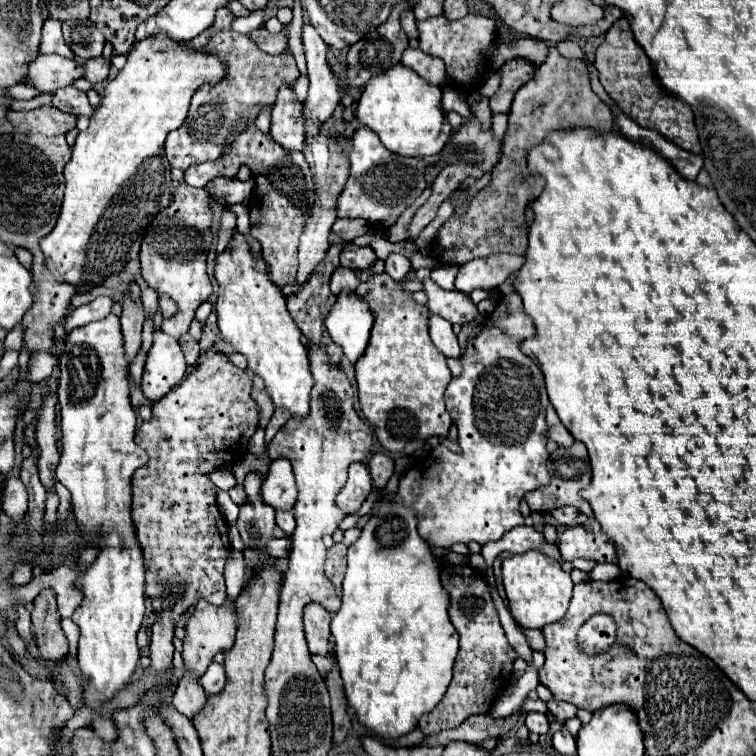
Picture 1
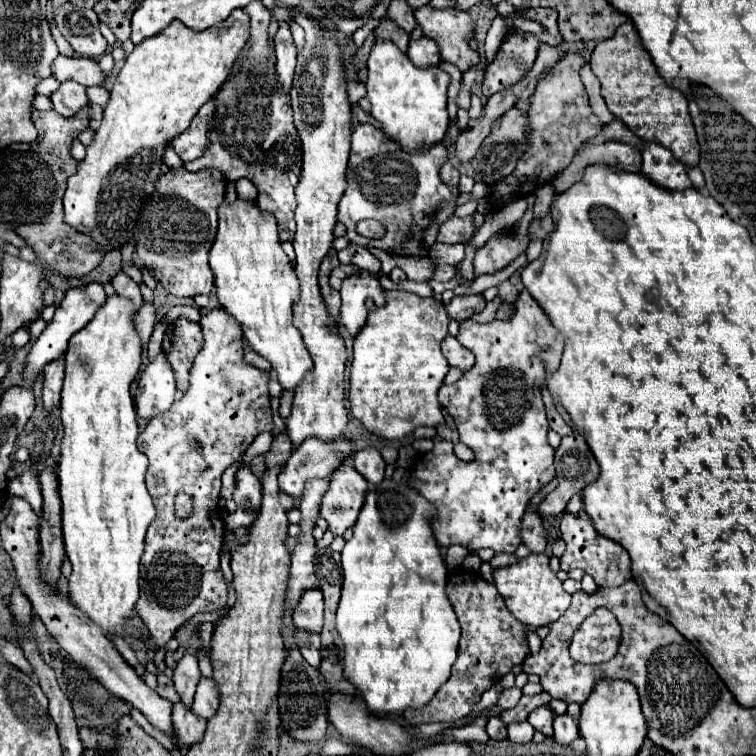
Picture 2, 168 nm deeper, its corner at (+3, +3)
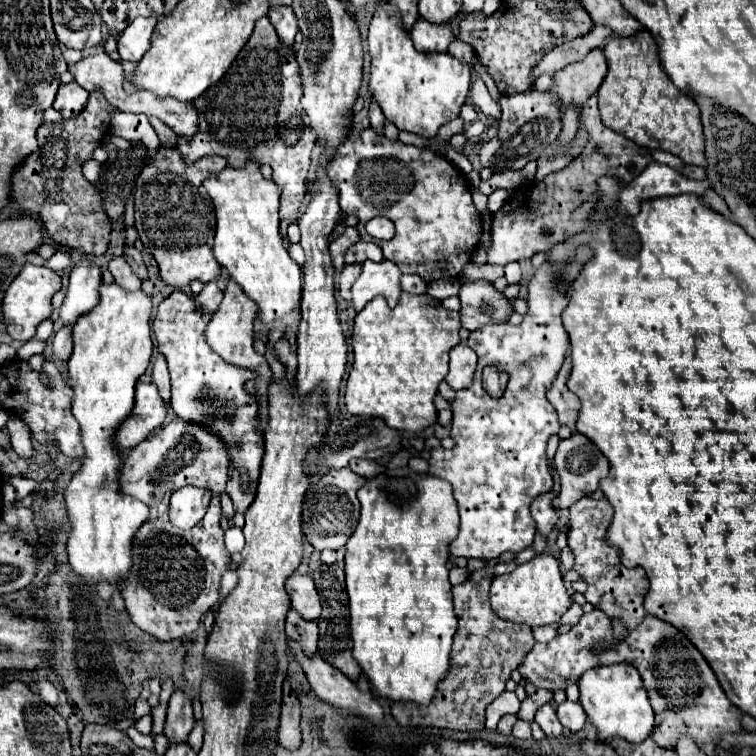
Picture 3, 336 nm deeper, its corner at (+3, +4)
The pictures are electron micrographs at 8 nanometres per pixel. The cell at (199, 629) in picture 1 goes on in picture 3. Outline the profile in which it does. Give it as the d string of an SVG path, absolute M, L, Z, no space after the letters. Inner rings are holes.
M173 692L169 700L165 730L163 730L169 744L183 744L189 732L193 730L193 726L195 726L195 718L193 718L191 702L185 698L183 692Z

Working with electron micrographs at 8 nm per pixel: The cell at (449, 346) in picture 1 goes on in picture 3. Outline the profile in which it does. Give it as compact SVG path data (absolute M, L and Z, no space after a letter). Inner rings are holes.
M463 344L453 348L449 354L451 354L451 362L449 362L449 374L445 382L453 390L469 388L477 368L477 354L469 346L463 346Z

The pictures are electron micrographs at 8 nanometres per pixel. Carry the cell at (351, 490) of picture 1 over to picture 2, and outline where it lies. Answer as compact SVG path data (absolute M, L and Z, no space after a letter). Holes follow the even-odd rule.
M351 461L343 463L333 473L333 485L329 485L329 493L325 493L325 499L321 501L321 517L329 523L333 535L343 535L345 529L355 525L367 491L367 479Z

